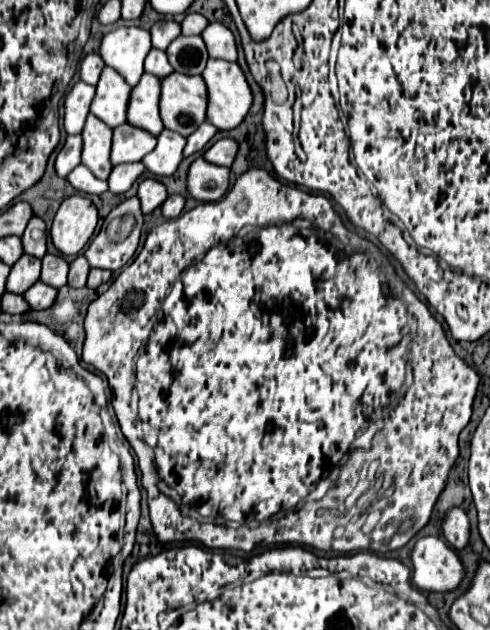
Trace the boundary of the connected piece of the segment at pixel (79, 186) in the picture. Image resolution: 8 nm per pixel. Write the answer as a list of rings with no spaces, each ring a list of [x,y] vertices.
[[[78,165],[72,173],[68,173],[68,183],[78,191],[78,193],[84,193],[84,195],[100,195],[104,191],[108,191],[108,185],[106,181],[100,181],[96,179],[88,167],[82,167]]]

